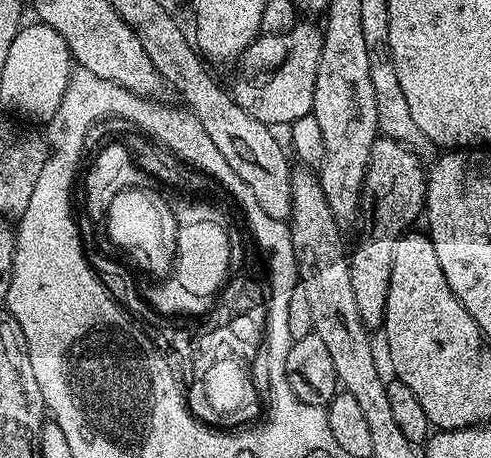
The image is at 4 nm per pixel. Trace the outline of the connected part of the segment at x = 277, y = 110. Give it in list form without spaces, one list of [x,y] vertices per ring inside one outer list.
[[[301,19],[292,30],[280,35],[259,35],[237,61],[236,78],[230,93],[236,103],[258,121],[271,126],[289,126],[314,109],[316,72],[323,49],[322,28]]]

